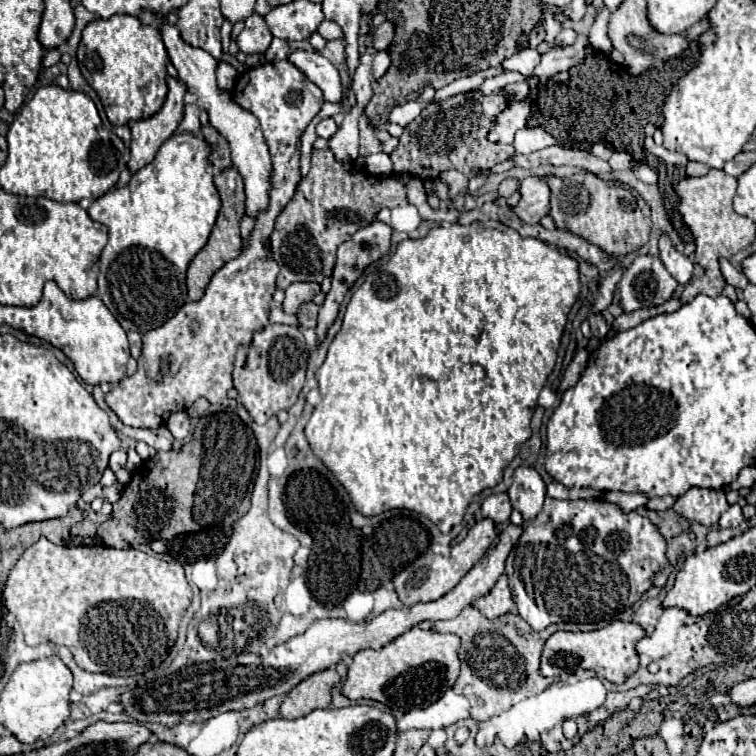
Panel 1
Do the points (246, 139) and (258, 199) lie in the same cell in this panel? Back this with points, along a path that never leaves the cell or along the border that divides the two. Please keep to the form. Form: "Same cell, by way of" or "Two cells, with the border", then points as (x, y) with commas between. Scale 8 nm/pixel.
Same cell, by way of (255, 169)

